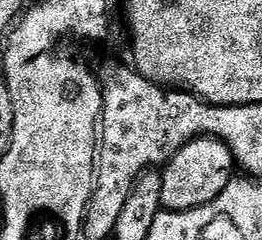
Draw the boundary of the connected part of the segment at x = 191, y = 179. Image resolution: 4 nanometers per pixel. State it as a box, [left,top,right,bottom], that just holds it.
[160,137,236,213]

